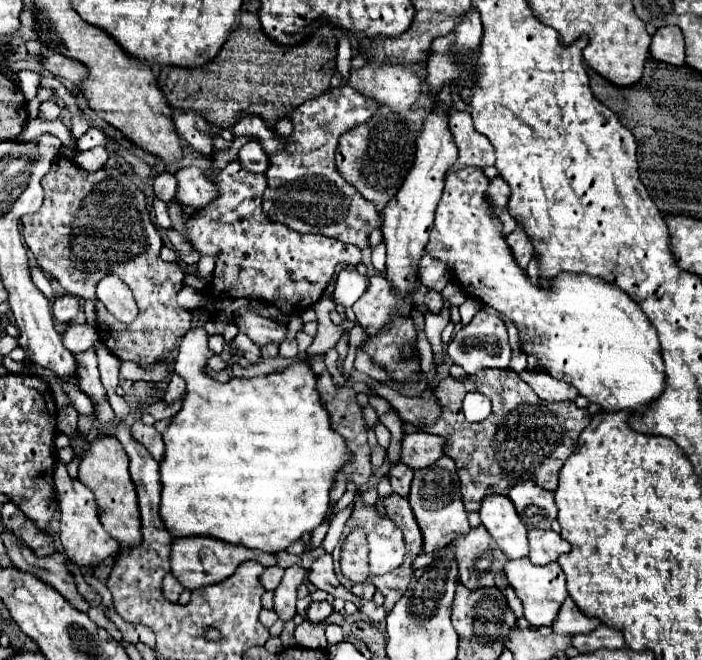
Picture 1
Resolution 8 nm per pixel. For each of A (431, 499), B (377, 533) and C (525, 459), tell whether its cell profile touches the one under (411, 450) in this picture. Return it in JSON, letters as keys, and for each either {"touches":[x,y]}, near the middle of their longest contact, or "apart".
{"A":{"touches":[429,465]},"B":"apart","C":{"touches":[434,434]}}

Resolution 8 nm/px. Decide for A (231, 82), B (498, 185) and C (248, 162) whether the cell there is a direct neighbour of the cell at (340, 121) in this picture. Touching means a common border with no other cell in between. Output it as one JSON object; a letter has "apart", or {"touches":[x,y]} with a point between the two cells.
{"A":{"touches":[257,116]},"B":"apart","C":{"touches":[266,156]}}

